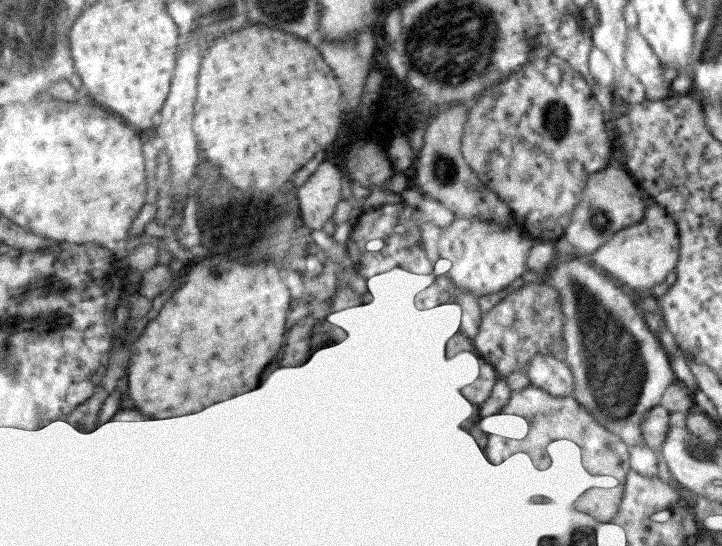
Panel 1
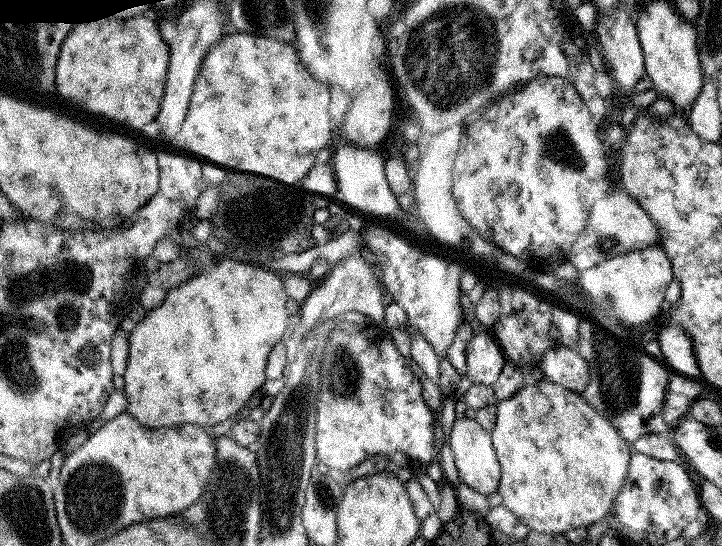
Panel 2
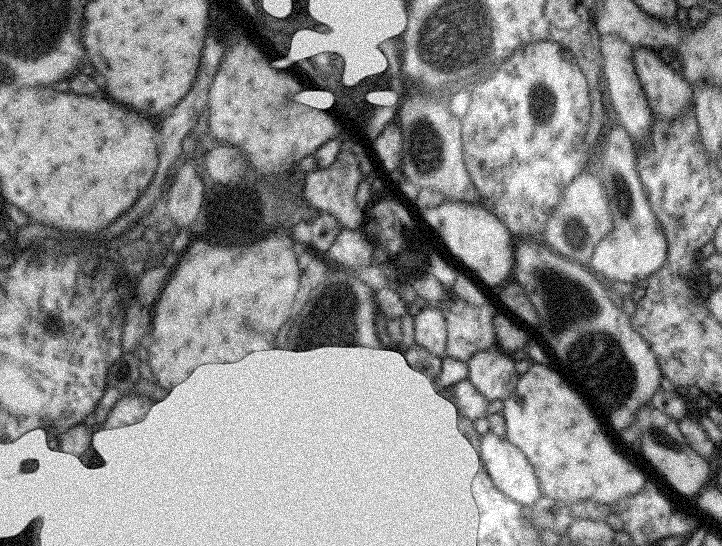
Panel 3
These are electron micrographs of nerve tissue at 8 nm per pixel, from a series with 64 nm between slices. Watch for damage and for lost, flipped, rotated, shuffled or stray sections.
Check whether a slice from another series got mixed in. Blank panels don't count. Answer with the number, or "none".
none

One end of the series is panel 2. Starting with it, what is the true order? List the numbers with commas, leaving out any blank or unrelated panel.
2, 1, 3

